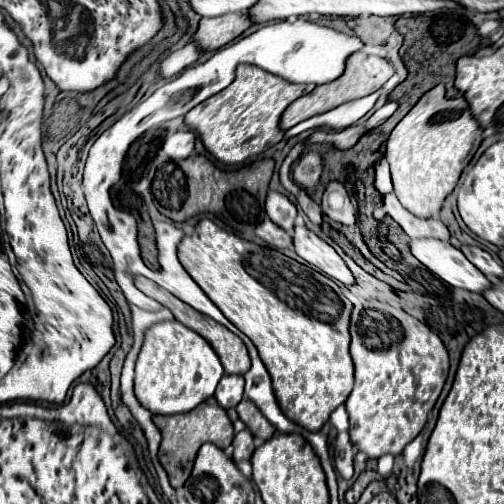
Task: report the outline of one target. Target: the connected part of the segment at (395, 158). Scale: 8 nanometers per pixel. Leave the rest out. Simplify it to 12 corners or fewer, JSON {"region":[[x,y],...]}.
{"region":[[426,92],[386,144],[394,194],[438,218],[480,142],[462,96]]}

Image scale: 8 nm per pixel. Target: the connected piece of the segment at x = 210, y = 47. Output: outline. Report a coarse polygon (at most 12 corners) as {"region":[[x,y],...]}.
{"region":[[248,12],[202,18],[192,40],[204,52],[238,38],[254,22]]}

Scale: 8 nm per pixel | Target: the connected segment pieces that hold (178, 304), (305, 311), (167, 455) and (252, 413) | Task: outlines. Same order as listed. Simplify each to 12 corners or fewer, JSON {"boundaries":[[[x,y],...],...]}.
{"boundaries":[[[156,282],[134,284],[178,322],[208,340],[226,374],[246,374],[250,356],[236,334],[176,300]],[[208,218],[184,270],[318,432],[354,384],[352,302]],[[214,398],[186,414],[154,416],[158,458],[174,488],[204,442],[224,450],[234,428]],[[250,402],[236,406],[240,420],[262,440],[276,434],[276,428]]]}

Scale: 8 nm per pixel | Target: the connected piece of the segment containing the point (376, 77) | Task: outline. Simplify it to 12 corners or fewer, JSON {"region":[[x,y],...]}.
{"region":[[356,52],[340,80],[316,86],[280,118],[302,120],[368,96],[394,74],[388,60]]}

